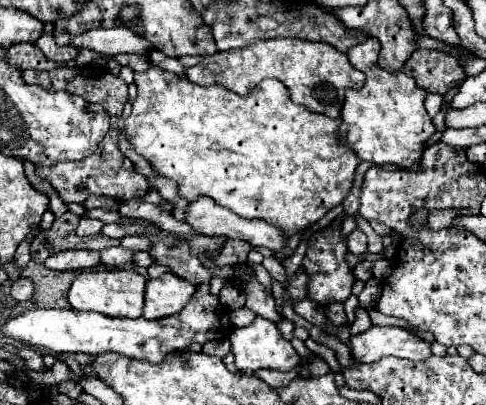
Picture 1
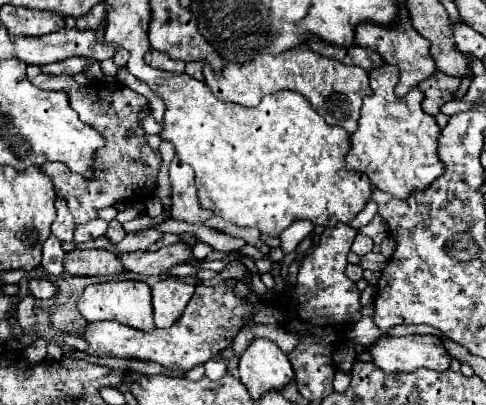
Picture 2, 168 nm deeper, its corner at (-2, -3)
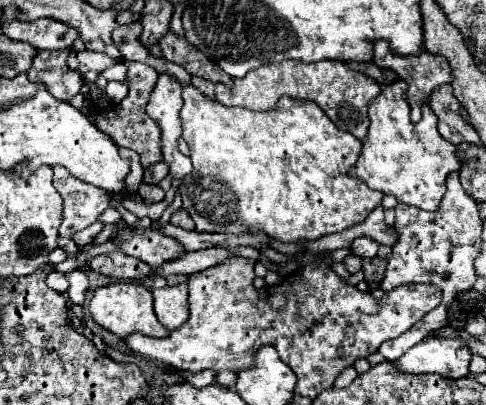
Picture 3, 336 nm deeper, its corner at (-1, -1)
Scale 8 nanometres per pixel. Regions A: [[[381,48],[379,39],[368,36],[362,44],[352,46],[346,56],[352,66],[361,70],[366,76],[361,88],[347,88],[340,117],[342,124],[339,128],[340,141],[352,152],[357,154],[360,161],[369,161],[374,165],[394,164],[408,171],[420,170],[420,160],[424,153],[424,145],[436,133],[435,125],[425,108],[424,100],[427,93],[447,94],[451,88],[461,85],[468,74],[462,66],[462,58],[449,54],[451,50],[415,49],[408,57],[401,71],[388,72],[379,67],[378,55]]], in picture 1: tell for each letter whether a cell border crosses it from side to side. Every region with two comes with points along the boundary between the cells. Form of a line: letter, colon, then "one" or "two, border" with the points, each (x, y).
A: two, border (401, 71), (410, 75), (416, 84), (427, 92)

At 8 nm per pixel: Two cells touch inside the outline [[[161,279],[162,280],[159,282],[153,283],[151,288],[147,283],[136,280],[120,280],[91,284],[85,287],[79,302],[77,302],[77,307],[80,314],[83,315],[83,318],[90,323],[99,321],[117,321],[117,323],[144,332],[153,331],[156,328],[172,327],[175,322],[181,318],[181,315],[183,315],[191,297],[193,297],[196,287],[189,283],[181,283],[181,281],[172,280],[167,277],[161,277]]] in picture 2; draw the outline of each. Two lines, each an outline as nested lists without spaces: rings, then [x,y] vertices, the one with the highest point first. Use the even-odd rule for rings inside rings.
[[[167,277],[161,279],[151,287],[154,321],[156,328],[168,328],[181,318],[196,287]]]
[[[109,281],[85,287],[77,307],[86,321],[117,321],[134,329],[149,332],[156,329],[151,288],[142,281]]]

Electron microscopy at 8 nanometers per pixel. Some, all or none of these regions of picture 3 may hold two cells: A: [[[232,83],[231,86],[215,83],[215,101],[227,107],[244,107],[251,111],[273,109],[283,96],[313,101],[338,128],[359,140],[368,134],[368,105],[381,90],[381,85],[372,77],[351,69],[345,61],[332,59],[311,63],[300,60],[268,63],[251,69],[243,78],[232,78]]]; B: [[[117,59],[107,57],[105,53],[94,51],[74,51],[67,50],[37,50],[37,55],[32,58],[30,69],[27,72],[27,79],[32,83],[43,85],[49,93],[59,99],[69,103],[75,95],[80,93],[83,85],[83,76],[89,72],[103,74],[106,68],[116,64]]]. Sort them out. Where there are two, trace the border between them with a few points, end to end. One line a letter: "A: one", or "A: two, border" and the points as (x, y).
A: one
B: two, border (70, 49), (65, 64), (82, 76)

